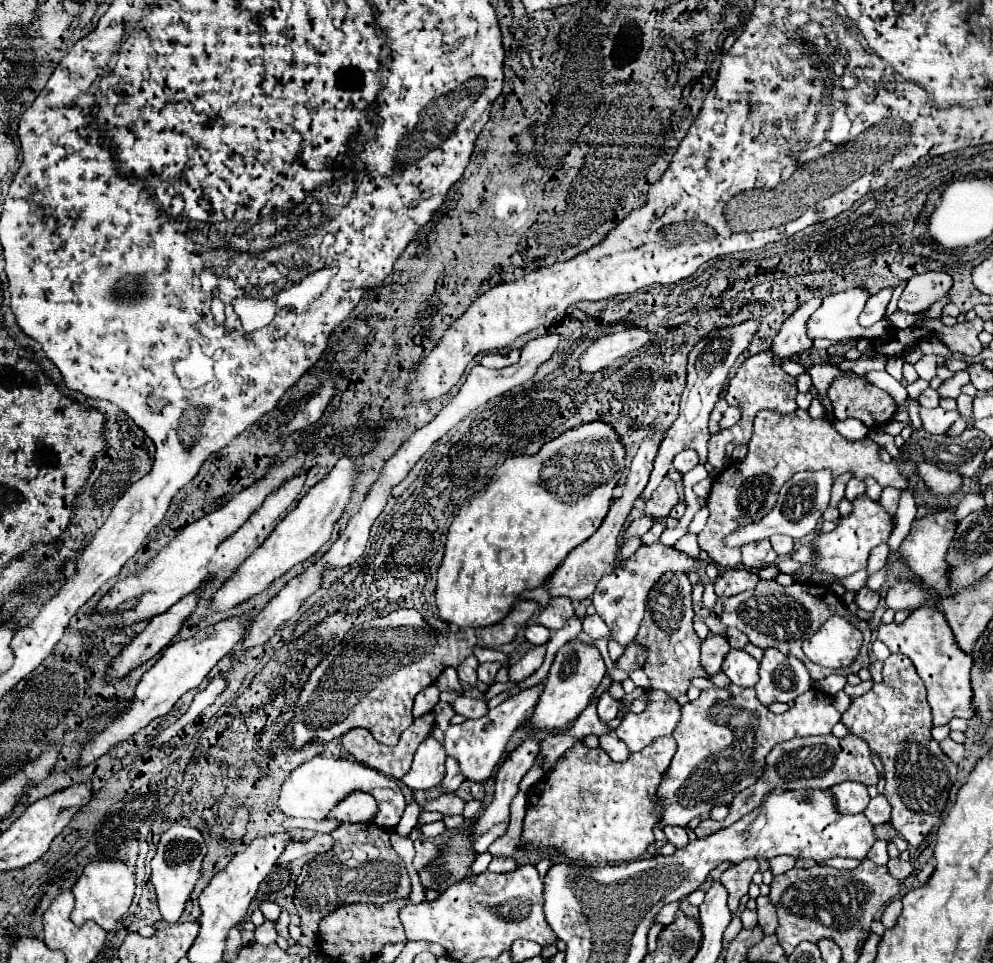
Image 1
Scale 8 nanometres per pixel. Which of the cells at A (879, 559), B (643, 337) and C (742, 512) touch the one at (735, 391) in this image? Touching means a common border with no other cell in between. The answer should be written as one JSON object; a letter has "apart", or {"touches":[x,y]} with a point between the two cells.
{"A":"apart","B":"apart","C":{"touches":[768,410]}}

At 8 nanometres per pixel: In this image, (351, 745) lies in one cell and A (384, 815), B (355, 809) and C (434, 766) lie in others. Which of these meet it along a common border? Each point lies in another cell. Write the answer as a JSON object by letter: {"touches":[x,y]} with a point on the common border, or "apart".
{"A":{"touches":[377,770]},"B":"apart","C":{"touches":[413,757]}}

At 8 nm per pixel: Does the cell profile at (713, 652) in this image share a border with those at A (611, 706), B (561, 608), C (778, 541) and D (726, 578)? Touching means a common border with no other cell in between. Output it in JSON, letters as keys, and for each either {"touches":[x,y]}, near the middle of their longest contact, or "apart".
{"A":"apart","B":"apart","C":"apart","D":"apart"}

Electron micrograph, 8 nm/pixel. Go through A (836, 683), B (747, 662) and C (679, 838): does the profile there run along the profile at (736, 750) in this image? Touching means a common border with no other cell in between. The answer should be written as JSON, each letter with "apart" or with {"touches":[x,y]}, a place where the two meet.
{"A":{"touches":[822,691]},"B":{"touches":[742,686]},"C":{"touches":[673,824]}}

